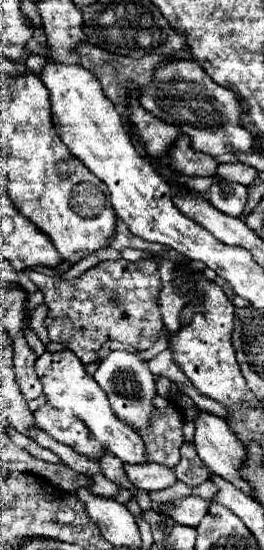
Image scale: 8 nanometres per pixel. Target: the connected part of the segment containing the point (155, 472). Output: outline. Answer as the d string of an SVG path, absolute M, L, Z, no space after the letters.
M159 463L125 465L125 473L137 487L141 487L145 491L161 491L161 489L167 489L177 483L173 469L163 467Z

